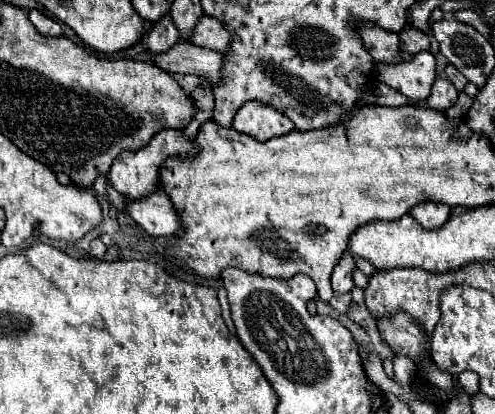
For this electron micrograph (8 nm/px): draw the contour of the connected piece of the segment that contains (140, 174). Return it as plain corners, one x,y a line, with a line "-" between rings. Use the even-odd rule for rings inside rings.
159,131
149,141
149,145
145,145
143,149
125,151
125,153
119,155
117,161
121,161
121,163
113,163
111,165
111,171
107,175
109,185
113,189
117,189
127,199
141,199
141,197
153,193
153,189
159,187
159,169
161,169
161,165
163,165
163,161
167,157
183,157
183,159
189,159
189,157
197,155
197,151
199,151
199,147
195,145
195,141
181,139
181,131

